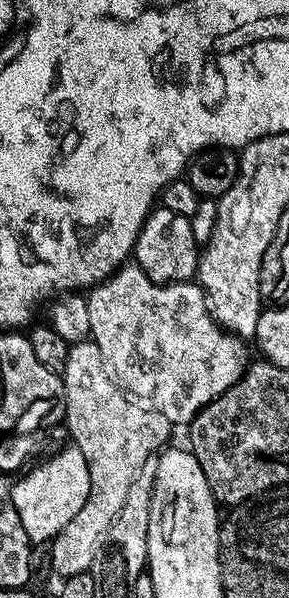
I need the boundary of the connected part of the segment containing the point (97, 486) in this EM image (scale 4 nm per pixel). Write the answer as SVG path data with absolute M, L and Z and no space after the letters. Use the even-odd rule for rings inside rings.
M93 344L71 345L61 379L65 390L64 425L74 437L71 438L73 445L84 452L91 473L91 491L84 508L48 546L57 577L64 579L89 571L102 537L128 496L128 484L132 484L138 469L147 465L169 443L166 441L170 438L172 423L160 412L127 397Z

